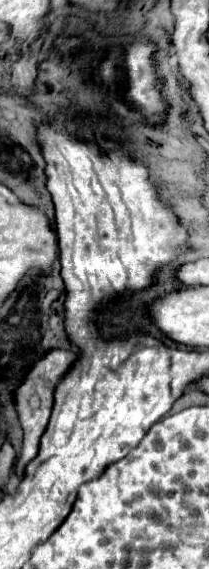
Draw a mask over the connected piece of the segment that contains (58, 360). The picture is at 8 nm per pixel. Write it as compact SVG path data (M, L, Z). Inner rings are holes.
M55 349L51 353L47 353L47 357L43 357L43 361L39 361L39 365L35 365L35 369L31 369L31 373L27 375L27 381L19 387L19 393L17 393L17 409L19 409L19 421L21 421L21 427L25 431L25 441L23 441L23 451L19 455L19 463L17 463L17 475L21 477L23 475L23 469L25 465L37 455L37 449L39 449L39 437L43 435L47 423L49 423L49 417L51 417L51 411L53 411L53 401L55 401L55 387L59 385L61 377L73 367L73 363L77 361L77 353L75 351L65 351L65 349Z

